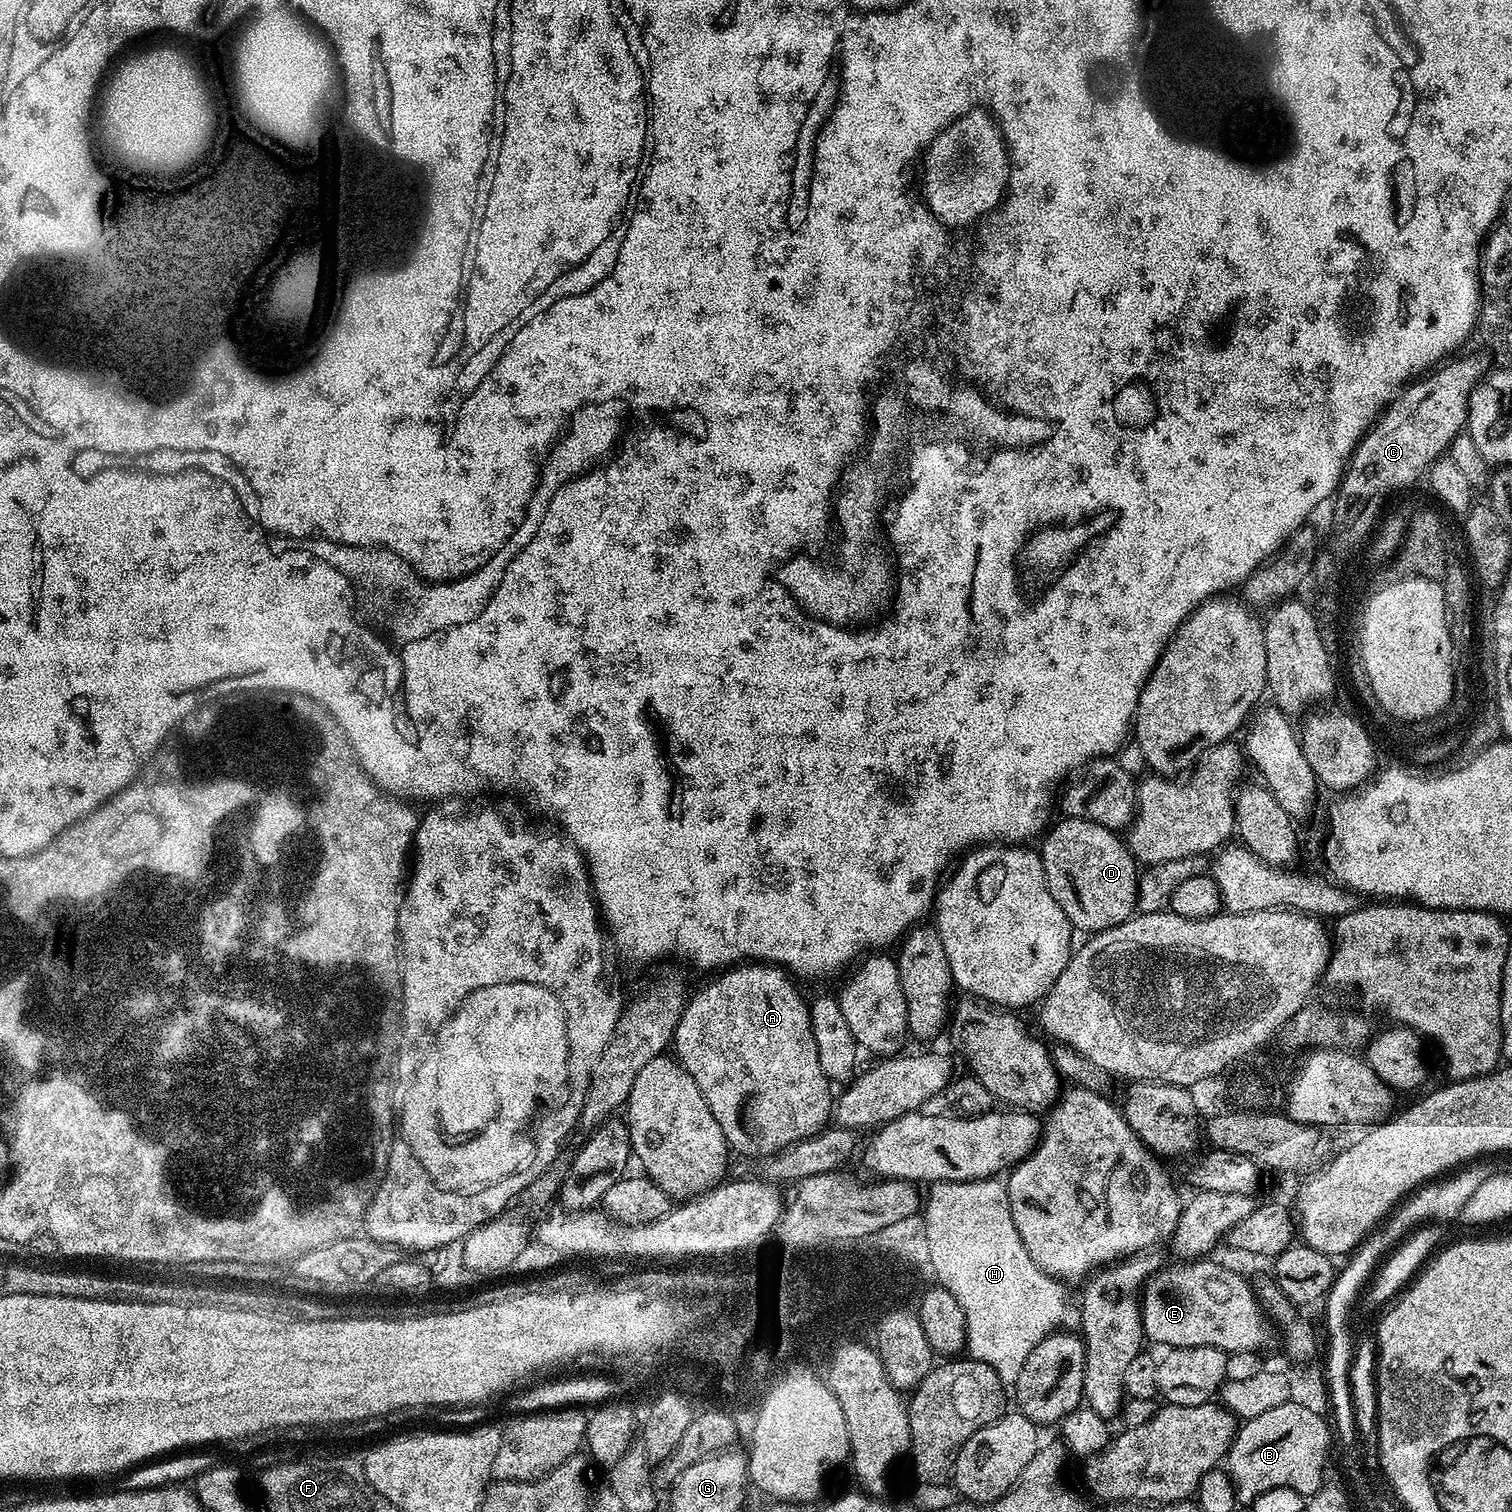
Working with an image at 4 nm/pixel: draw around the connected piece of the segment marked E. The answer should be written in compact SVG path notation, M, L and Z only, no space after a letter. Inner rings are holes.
M1212 1258L1172 1262L1169 1268L1161 1267L1148 1277L1139 1301L1145 1337L1164 1344L1165 1349L1206 1346L1227 1353L1260 1352L1272 1336L1253 1285L1248 1285L1238 1273L1215 1264Z

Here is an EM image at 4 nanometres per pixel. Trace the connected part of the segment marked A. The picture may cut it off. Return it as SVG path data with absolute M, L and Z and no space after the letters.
M745 962L712 979L716 978L687 1001L671 1047L676 1059L698 1082L698 1090L706 1098L710 1114L718 1118L729 1149L733 1153L775 1154L815 1132L823 1132L834 1112L834 1088L822 1070L822 1062L818 1062L809 1001L804 1001L792 985L793 977L775 964Z

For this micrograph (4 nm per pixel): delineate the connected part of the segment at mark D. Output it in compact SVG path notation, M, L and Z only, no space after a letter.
M1060 818L1060 821L1054 824L1047 829L1048 837L1046 832L1043 837L1044 845L1039 845L1038 851L1040 861L1046 870L1046 882L1050 886L1050 894L1054 894L1054 902L1062 906L1073 929L1080 931L1081 928L1084 934L1095 934L1126 922L1137 911L1136 882L1138 879L1138 861L1133 858L1127 843L1115 831L1082 818Z

